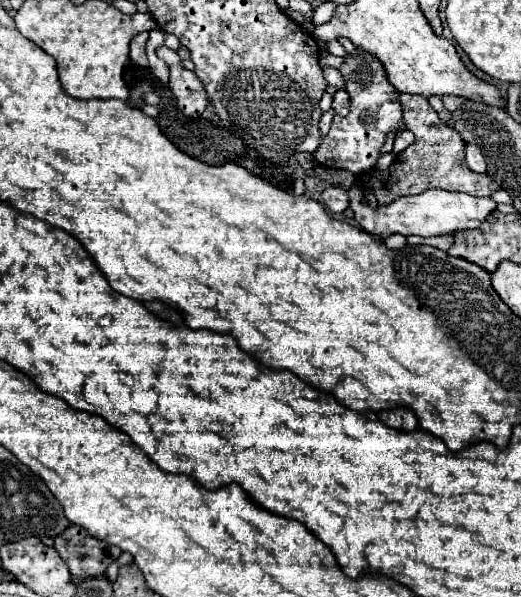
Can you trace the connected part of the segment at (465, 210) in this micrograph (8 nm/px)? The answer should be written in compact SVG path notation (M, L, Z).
M352 187L349 190L349 207L355 213L355 221L367 231L381 239L385 239L391 233L401 235L455 235L457 231L475 229L483 221L489 219L489 215L495 211L497 203L491 197L473 197L469 193L457 193L457 191L423 191L415 197L399 197L391 205L371 209L369 205L363 205L363 190Z

